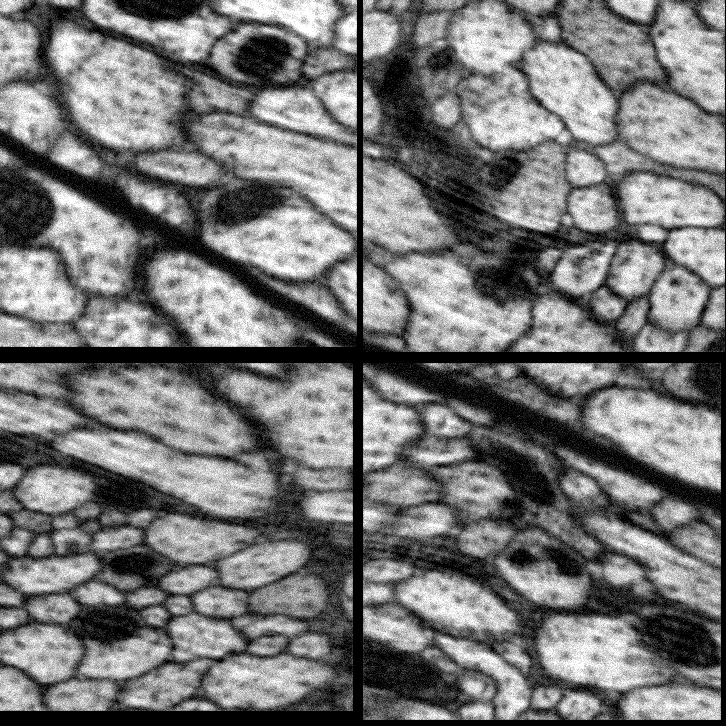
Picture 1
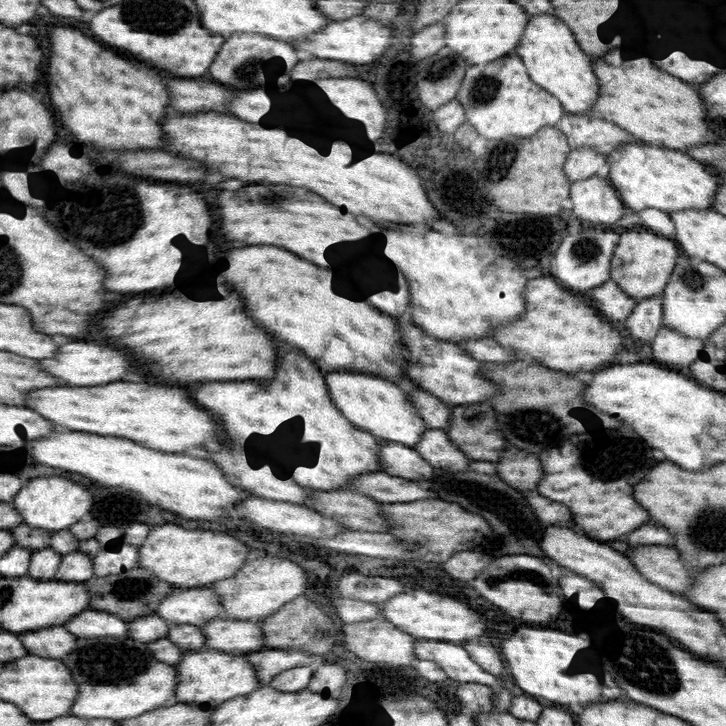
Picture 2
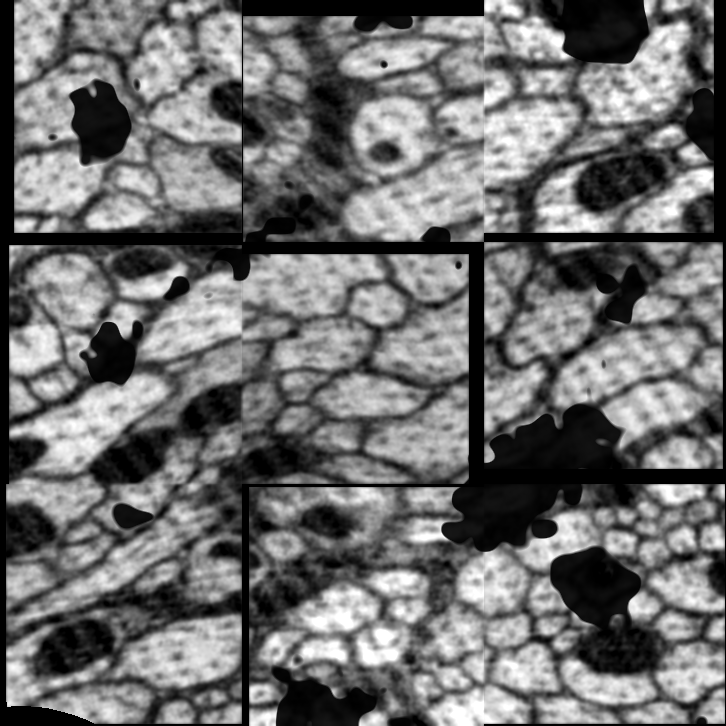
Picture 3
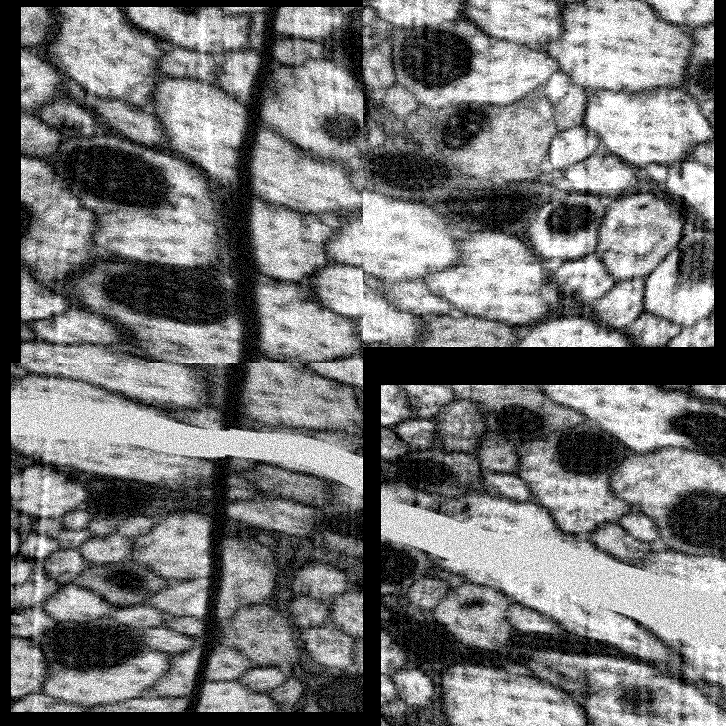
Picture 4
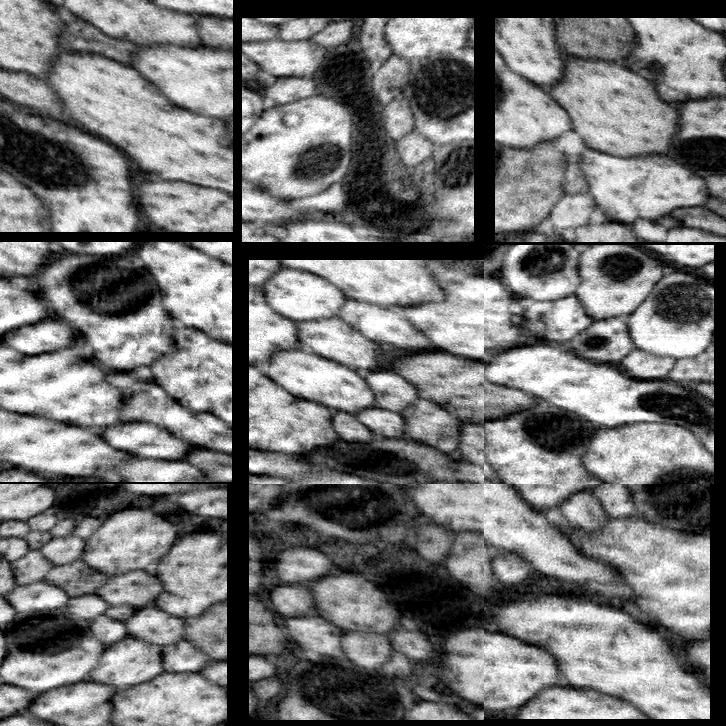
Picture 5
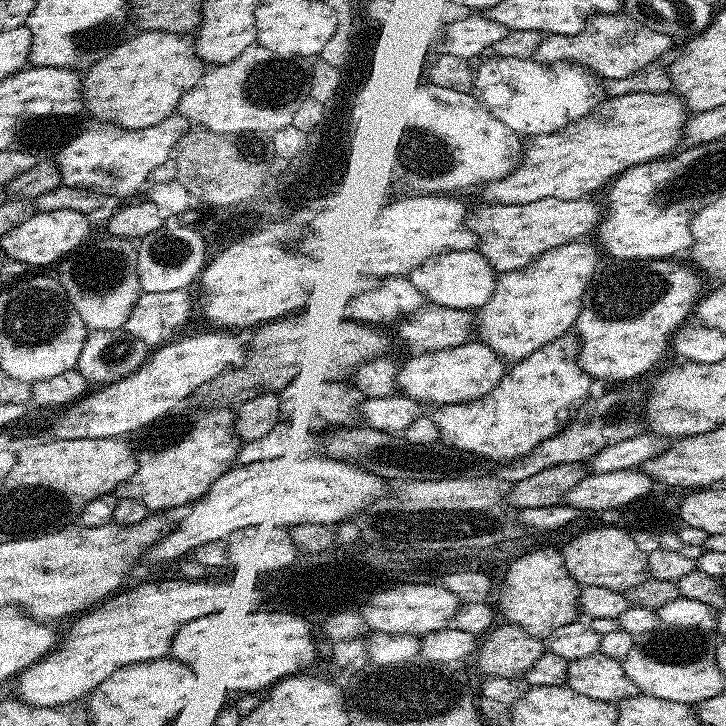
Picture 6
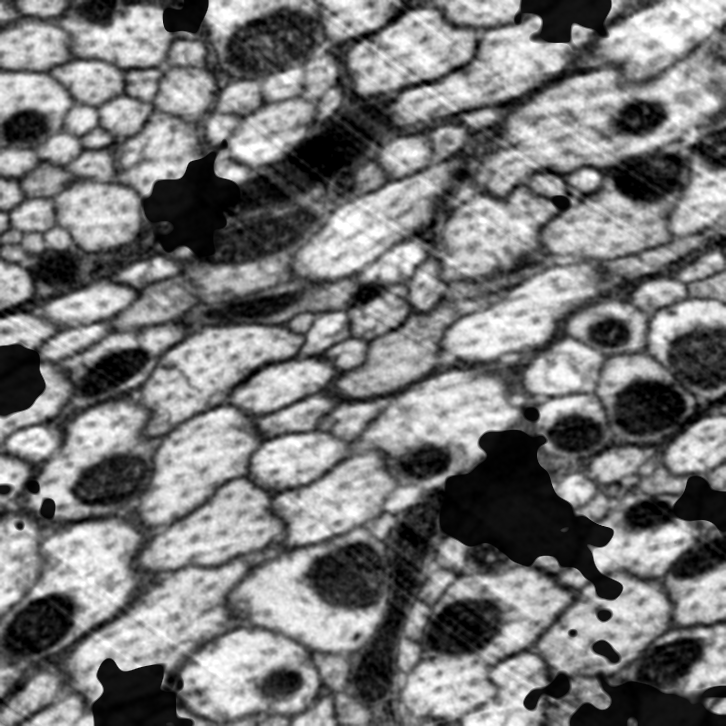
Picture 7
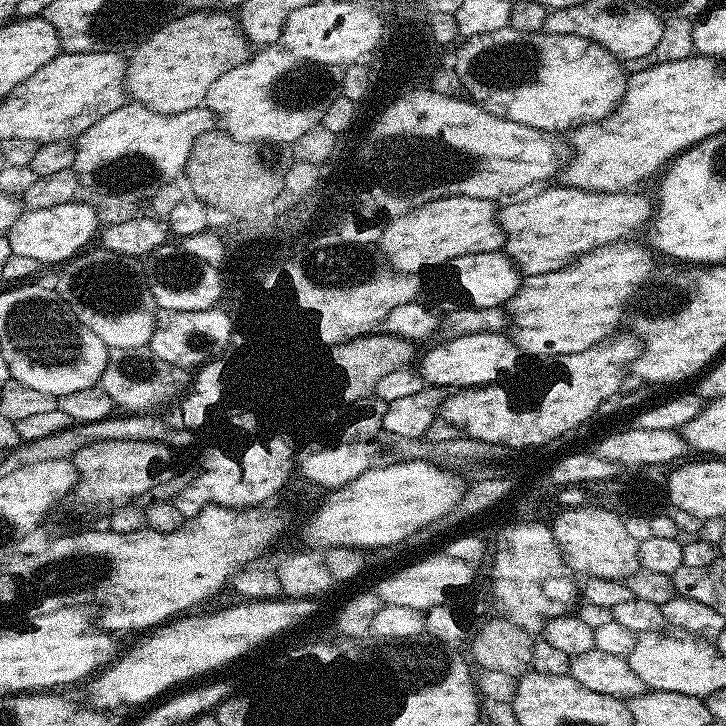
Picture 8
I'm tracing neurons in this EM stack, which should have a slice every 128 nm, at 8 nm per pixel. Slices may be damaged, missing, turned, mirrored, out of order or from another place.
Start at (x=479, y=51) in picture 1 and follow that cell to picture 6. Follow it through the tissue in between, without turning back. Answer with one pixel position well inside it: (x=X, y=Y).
(x=293, y=26)

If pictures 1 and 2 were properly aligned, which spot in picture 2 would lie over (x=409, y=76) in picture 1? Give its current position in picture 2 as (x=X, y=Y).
(x=417, y=79)

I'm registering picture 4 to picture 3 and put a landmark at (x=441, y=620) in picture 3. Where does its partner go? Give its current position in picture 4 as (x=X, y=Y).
(x=290, y=617)

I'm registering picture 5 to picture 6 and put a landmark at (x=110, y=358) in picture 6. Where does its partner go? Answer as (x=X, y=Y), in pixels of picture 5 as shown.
(x=595, y=349)

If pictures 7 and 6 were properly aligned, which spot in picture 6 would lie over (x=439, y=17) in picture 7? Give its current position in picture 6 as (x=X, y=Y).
(x=234, y=674)

